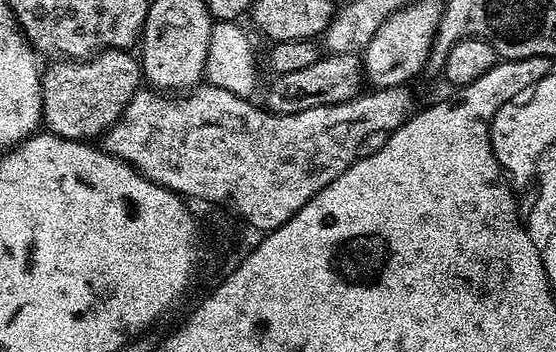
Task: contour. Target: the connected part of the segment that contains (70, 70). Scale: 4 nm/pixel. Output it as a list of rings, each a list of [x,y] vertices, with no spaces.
[[[108,48],[101,54],[89,58],[81,60],[62,58],[51,64],[54,65],[42,72],[42,124],[45,131],[62,136],[66,140],[86,142],[91,138],[101,137],[102,133],[108,131],[122,117],[122,111],[128,106],[128,102],[144,84],[139,57],[130,50]]]

